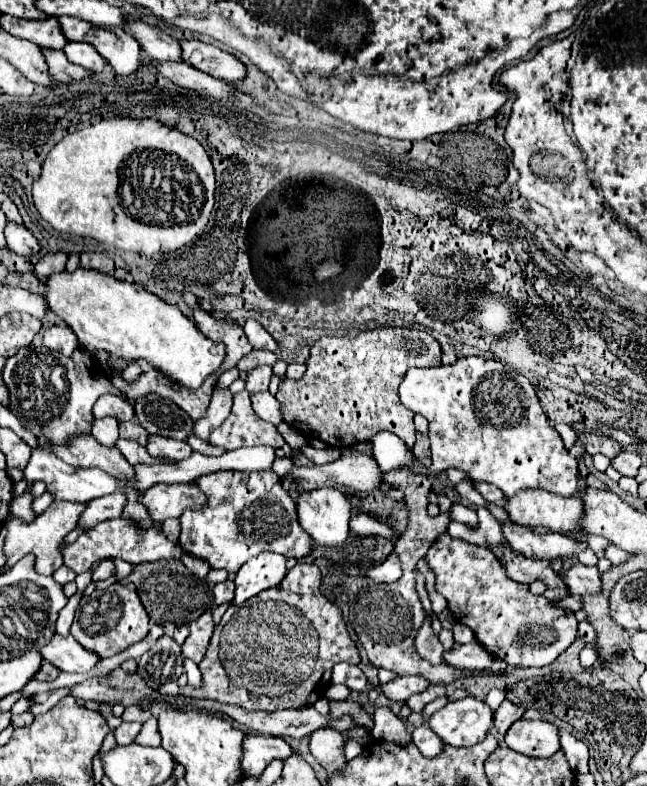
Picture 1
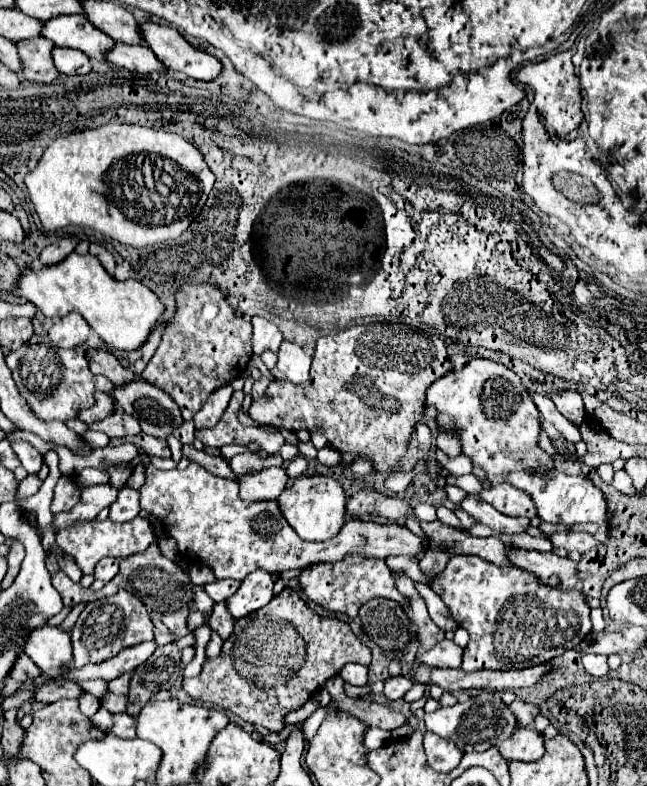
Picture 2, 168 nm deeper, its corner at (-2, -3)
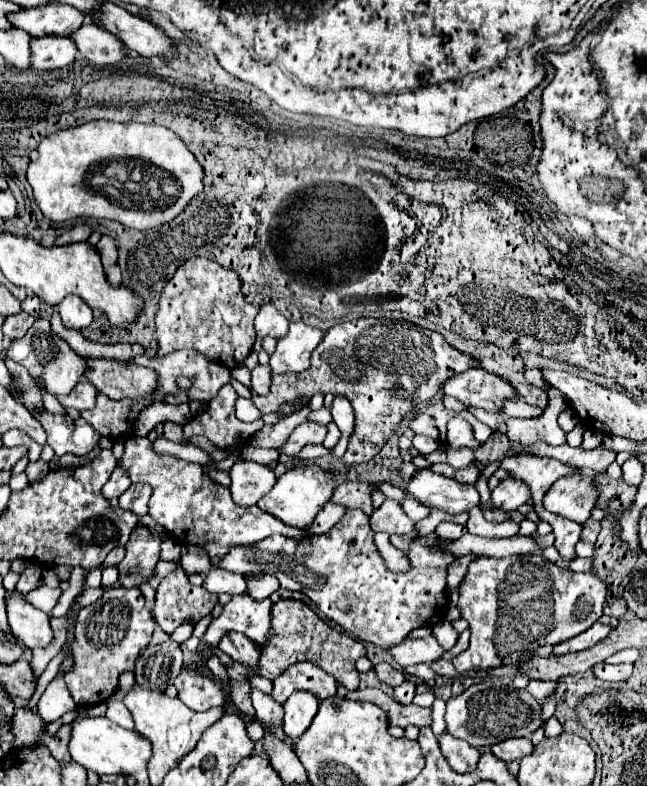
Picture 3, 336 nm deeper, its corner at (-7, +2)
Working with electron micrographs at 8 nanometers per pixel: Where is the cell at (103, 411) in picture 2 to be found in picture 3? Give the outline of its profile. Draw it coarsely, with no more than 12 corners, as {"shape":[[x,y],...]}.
{"shape":[[78,382],[72,394],[58,398],[66,408],[94,408],[98,388]]}

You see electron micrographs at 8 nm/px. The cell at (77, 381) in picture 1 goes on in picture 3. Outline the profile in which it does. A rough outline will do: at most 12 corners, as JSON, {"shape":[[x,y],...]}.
{"shape":[[38,318],[8,356],[52,396],[86,378],[86,358]]}

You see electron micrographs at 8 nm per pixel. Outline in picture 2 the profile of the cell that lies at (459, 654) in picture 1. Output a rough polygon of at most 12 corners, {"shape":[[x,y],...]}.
{"shape":[[439,641],[417,661],[429,667],[461,667],[463,649]]}

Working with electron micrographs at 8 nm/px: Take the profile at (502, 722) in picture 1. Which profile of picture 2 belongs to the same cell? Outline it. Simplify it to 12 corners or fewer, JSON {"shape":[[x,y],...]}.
{"shape":[[521,699],[511,703],[521,725],[533,723],[539,715],[537,705]]}

